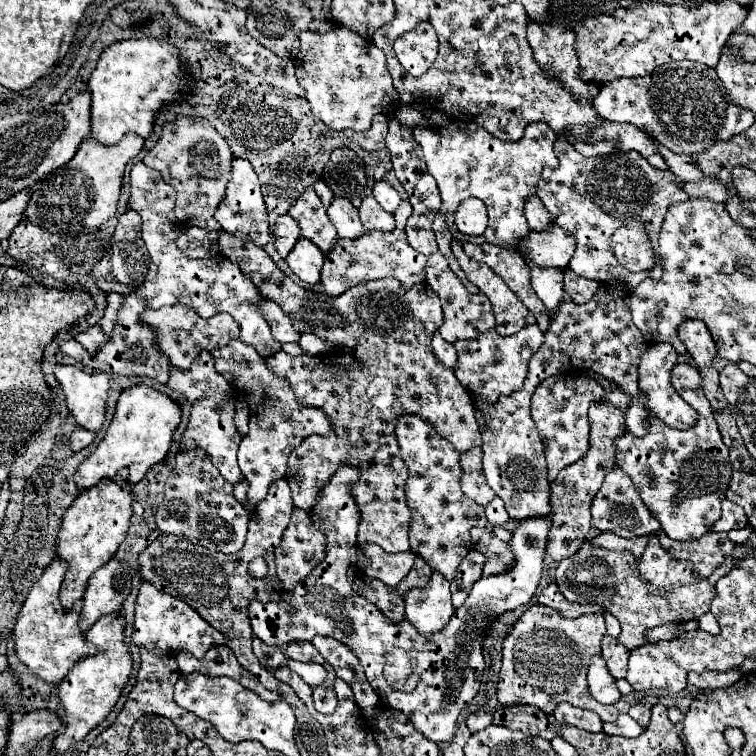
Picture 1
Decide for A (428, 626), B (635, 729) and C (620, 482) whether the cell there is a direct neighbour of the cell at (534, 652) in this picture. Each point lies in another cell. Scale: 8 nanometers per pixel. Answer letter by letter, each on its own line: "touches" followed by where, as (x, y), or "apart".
A: apart
B: touches (611, 721)
C: apart

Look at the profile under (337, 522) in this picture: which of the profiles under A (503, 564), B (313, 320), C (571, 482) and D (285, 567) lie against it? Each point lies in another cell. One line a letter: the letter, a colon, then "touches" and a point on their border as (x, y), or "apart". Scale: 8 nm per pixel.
A: touches (514, 561)
B: touches (349, 495)
C: touches (547, 535)
D: touches (324, 536)

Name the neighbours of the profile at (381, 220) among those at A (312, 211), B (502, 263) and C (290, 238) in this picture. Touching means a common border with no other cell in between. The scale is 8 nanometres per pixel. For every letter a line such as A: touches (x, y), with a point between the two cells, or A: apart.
A: apart
B: apart
C: apart

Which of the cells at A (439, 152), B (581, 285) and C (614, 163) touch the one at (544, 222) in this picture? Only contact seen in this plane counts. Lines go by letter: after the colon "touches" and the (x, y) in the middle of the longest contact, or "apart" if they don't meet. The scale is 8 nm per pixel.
A: touches (524, 211)
B: apart
C: touches (545, 207)

